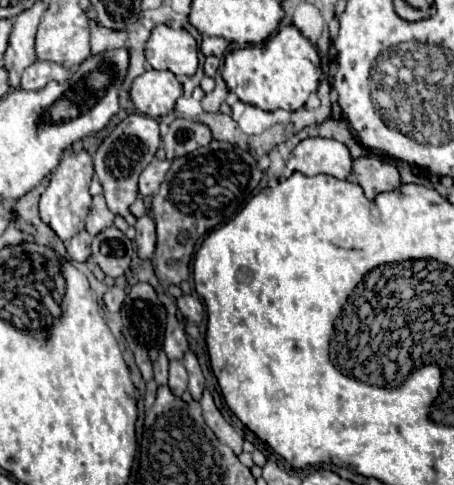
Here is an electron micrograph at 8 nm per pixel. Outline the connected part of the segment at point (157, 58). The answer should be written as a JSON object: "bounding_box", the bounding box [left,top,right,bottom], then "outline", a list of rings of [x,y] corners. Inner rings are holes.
{"bounding_box":[146,24,198,76],"outline":[[[160,24],[146,42],[146,60],[154,70],[192,76],[198,68],[198,44],[186,30]]]}

